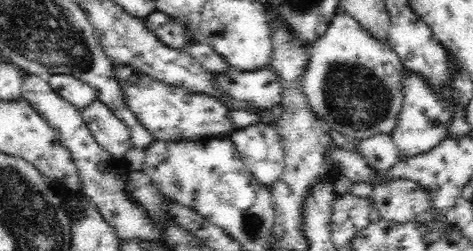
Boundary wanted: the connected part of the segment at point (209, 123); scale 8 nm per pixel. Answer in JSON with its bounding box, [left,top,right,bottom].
[114,64,236,141]

